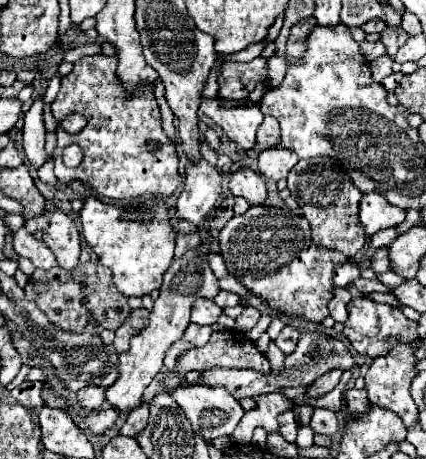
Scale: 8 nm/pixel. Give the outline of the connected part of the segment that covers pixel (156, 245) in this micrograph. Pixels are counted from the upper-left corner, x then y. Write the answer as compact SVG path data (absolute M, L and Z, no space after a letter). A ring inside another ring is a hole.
M88 197L84 201L82 211L80 211L80 221L82 221L84 239L88 241L92 251L98 255L100 263L106 265L112 271L114 285L126 297L130 297L130 295L144 297L144 295L150 295L152 291L160 291L162 275L170 267L170 263L174 259L174 237L176 237L176 231L174 231L172 223L170 223L170 217L168 217L168 207L164 203L160 203L156 209L150 209L150 221L130 221L130 219L126 219L122 207L102 203L96 197Z

